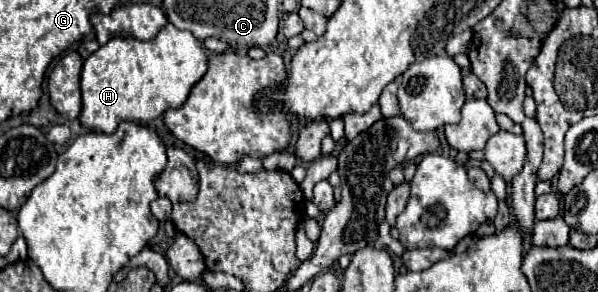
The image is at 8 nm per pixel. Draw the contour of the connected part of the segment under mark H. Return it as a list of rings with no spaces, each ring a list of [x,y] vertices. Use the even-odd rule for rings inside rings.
[[[167,23],[159,31],[159,35],[151,41],[139,41],[133,37],[113,37],[107,45],[91,53],[83,63],[83,71],[81,71],[83,107],[81,107],[79,121],[83,127],[89,127],[105,135],[111,135],[113,131],[117,131],[117,125],[121,121],[147,123],[163,115],[167,109],[181,107],[189,97],[191,87],[205,75],[205,71],[207,71],[207,57],[203,53],[201,43],[189,31],[177,29],[171,23]]]

